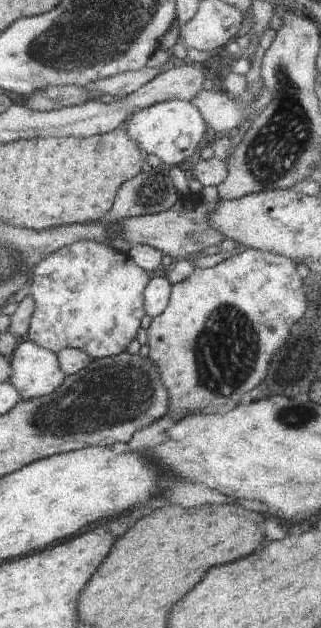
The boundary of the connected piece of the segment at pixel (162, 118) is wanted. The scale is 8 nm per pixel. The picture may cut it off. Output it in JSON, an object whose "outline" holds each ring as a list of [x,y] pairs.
{"outline":[[[169,100],[154,104],[133,116],[129,116],[124,129],[129,138],[137,142],[145,152],[155,154],[163,164],[179,166],[188,161],[192,156],[199,153],[206,139],[208,122],[199,112],[199,109],[191,102],[185,100]]]}

